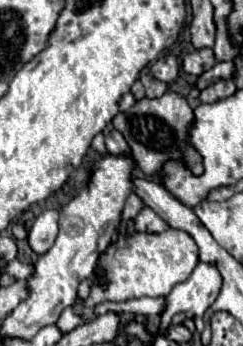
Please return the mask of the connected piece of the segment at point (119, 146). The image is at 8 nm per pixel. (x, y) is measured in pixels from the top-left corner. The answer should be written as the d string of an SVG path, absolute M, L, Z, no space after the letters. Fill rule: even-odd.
M111 130L111 134L105 138L105 144L107 144L109 154L113 154L113 156L121 156L121 154L129 152L129 146L127 146L125 138L117 130Z

